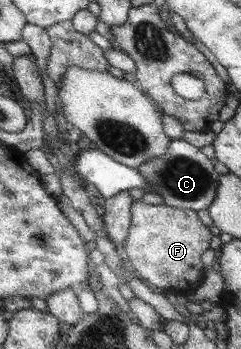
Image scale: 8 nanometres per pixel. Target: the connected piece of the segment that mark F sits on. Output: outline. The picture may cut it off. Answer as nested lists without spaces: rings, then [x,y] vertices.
[[[136,201],[130,212],[132,213],[130,233],[123,247],[132,267],[150,286],[157,286],[165,292],[168,292],[168,288],[174,288],[173,292],[182,291],[189,294],[190,288],[196,288],[202,278],[200,256],[210,248],[210,238],[212,238],[212,232],[208,230],[208,226],[204,226],[198,220],[195,210],[170,207],[166,204],[151,205]]]

